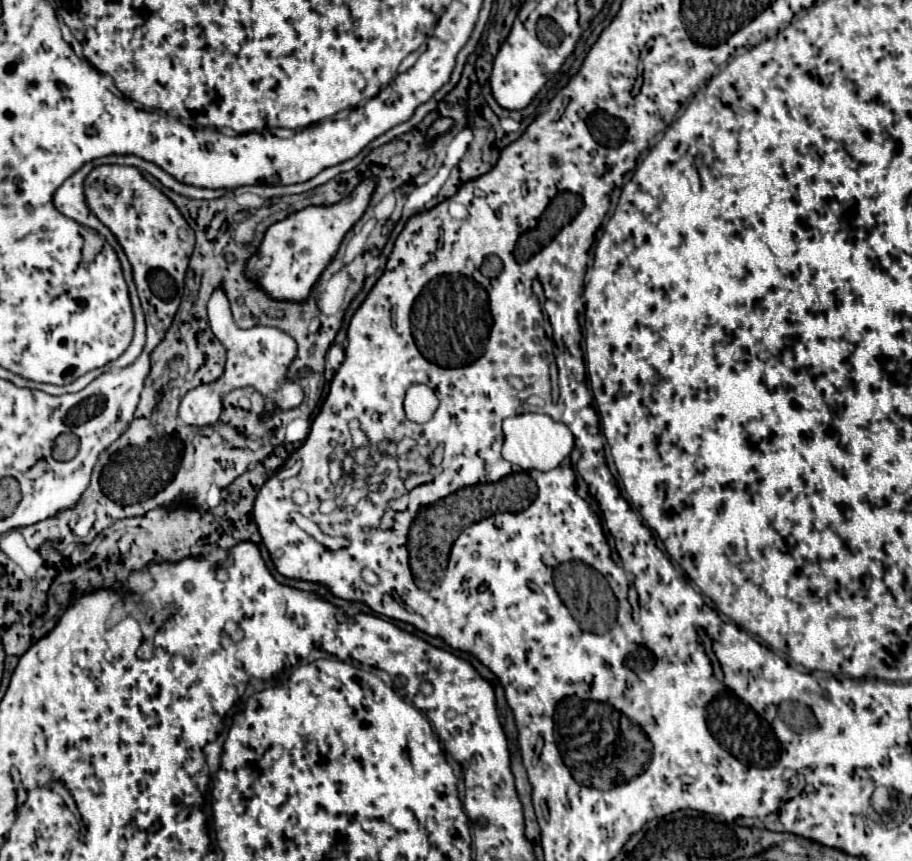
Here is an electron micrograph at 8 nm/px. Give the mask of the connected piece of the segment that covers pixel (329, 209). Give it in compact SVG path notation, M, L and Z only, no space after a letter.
M363 180L351 196L343 198L337 204L309 206L269 226L257 256L249 258L247 262L247 276L259 280L261 288L267 290L277 300L295 300L295 302L305 300L313 284L325 270L325 266L335 256L345 234L367 210L373 190L375 190L375 180Z

